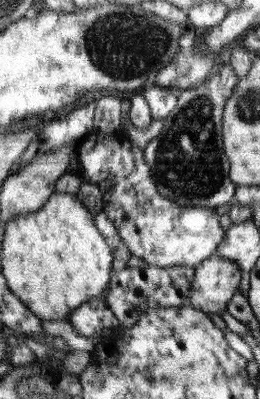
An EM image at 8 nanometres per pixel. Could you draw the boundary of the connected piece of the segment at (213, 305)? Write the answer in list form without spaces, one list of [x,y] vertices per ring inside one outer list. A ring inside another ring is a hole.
[[[217,255],[208,257],[194,267],[187,305],[204,314],[209,312],[220,316],[244,279],[236,261]]]

